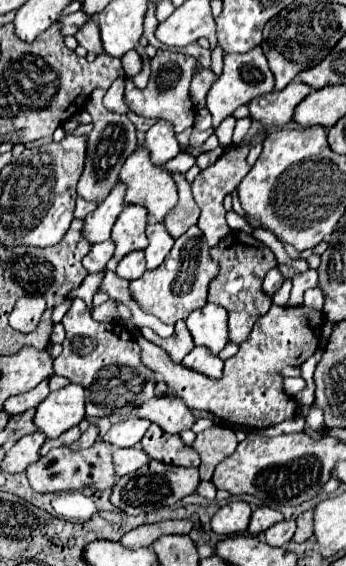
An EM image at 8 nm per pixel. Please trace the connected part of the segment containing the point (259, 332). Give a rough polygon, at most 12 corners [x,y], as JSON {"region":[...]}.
{"region":[[273,305],[217,381],[137,337],[187,407],[265,429],[295,417],[279,371],[317,351],[323,313]]}

